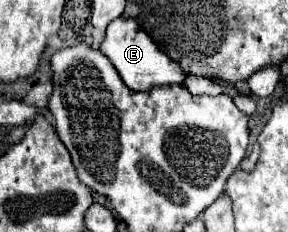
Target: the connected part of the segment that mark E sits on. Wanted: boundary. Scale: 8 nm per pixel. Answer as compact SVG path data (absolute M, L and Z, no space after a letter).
M119 17L113 23L109 23L107 35L105 35L103 43L101 43L101 51L103 51L105 57L109 57L109 61L113 63L113 67L119 73L119 77L123 79L123 83L129 89L149 91L151 87L183 83L183 79L185 79L185 73L181 71L181 67L173 59L169 59L153 43L153 39L145 31L139 31L139 25L137 25L135 19L123 19L123 17Z

